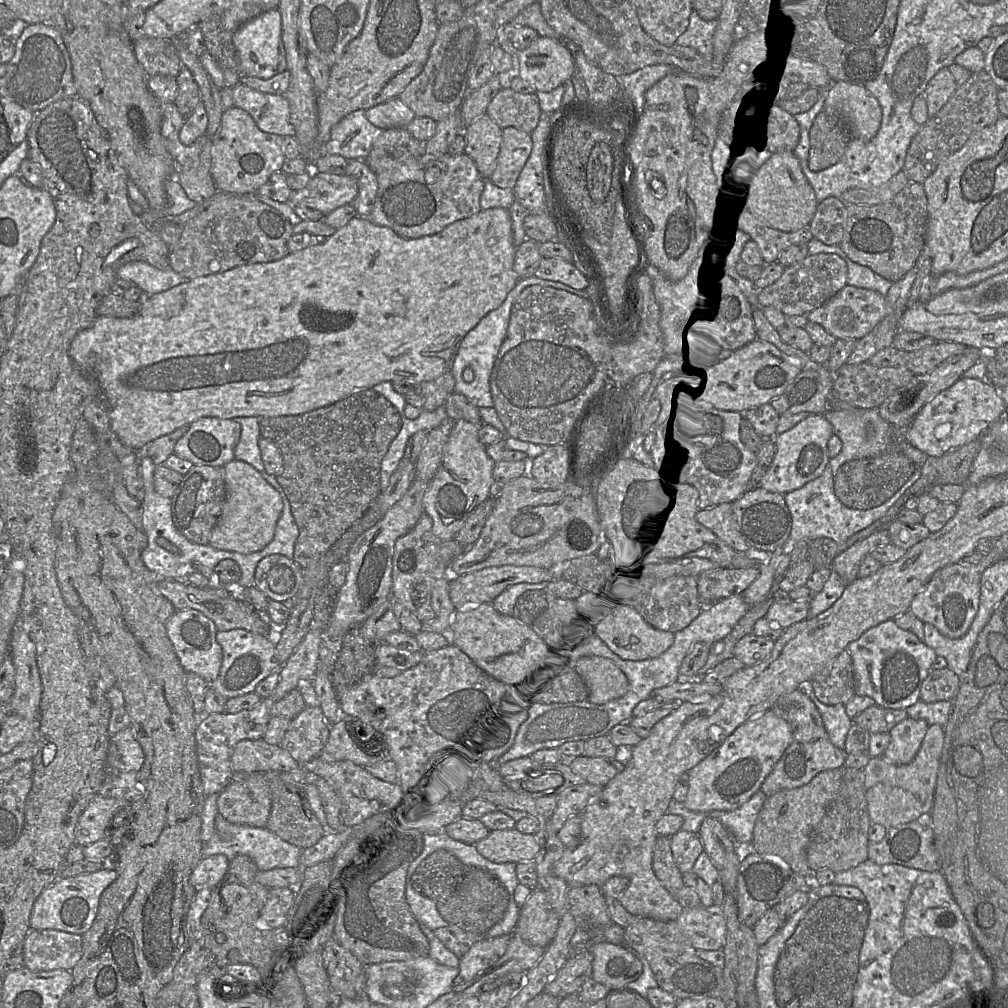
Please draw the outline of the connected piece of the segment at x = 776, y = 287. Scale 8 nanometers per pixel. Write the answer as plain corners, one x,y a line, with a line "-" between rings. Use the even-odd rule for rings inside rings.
819,253
785,267
781,277
758,293
758,305
771,306
784,315
804,315
819,308
847,285
847,264
836,254

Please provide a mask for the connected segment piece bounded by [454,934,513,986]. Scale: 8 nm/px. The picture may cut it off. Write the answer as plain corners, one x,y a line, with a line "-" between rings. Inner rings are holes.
513,934
499,937
483,937
474,942
469,951
460,958
459,974
454,986
465,983
479,973
491,968
505,954

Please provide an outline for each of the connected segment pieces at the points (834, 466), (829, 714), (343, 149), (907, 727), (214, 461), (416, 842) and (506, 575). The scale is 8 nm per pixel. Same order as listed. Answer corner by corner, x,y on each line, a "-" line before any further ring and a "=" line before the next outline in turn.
851,407
851,409
829,409
824,413
824,416
832,425
833,434
842,441
840,453
829,460
829,466
834,477
844,463
855,459
877,456
894,446
897,446
916,466
921,466
927,460
928,456
925,453
905,441
904,436
900,436
903,430
895,430
881,418
877,408
=
811,685
803,689
817,707
831,743
844,750
847,734
853,721
846,713
845,705
826,705
820,702
812,693
=
357,110
335,124
331,128
330,140
323,146
323,154
340,155
347,160
366,160
374,141
384,130
369,122
365,112
=
904,719
889,732
890,743
883,756
897,765
910,763
919,751
928,727
924,720
=
202,417
177,441
174,453
194,465
224,466
234,460
241,425
233,419
=
392,812
377,815
348,829
353,832
350,841
330,862
335,939
348,948
364,966
428,956
429,941
409,907
405,892
407,869
428,836
425,827
=
503,565
458,575
449,582
449,595
456,610
491,603
509,586
518,583
550,583
554,574
546,568

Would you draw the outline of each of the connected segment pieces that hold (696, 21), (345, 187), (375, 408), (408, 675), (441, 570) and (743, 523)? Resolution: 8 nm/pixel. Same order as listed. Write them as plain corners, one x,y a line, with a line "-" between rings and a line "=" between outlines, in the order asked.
692,10
686,31
675,43
697,50
707,60
714,62
714,34
718,19
705,20
696,10
=
314,172
304,188
291,192
288,203
316,209
326,216
350,204
357,195
358,182
354,177
=
372,388
358,391
332,405
321,407
302,415
287,415
260,419
260,436
271,440
281,452
283,458
283,471
276,478
289,500
293,517
299,529
293,560
303,570
309,568
320,560
340,539
340,537
371,508
372,504
381,493
380,469
382,460
386,455
390,444
398,435
401,425
402,422
397,409
383,395
374,391
=
453,643
426,652
420,663
393,678
368,675
356,684
335,685
334,689
341,714
359,718
363,731
366,727
373,727
381,746
388,749
388,757
396,763
399,771
398,784
404,794
405,806
410,808
426,808
431,804
422,790
422,781
431,774
429,761
434,754
451,752
481,762
493,760
509,740
530,701
523,687
487,674
=
423,512
416,525
396,540
392,560
391,596
422,623
430,622
434,617
431,594
436,580
445,577
446,569
464,552
464,548
455,539
442,540
434,535
432,528
432,518
=
761,487
750,488
733,503
739,531
751,548
759,553
773,553
787,545
791,532
791,514
784,495

